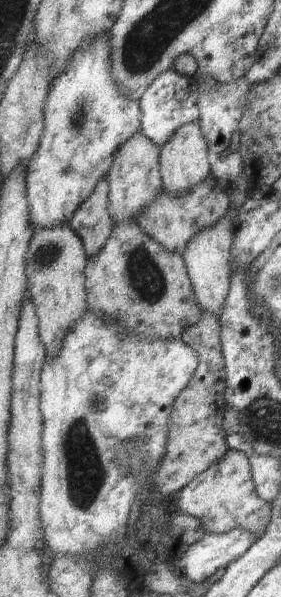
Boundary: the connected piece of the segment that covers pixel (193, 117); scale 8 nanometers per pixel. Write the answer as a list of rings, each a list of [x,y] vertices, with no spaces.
[[[174,69],[156,78],[156,81],[144,92],[139,102],[143,115],[141,133],[146,134],[160,147],[167,143],[177,129],[183,125],[198,122],[201,118],[195,81]]]

